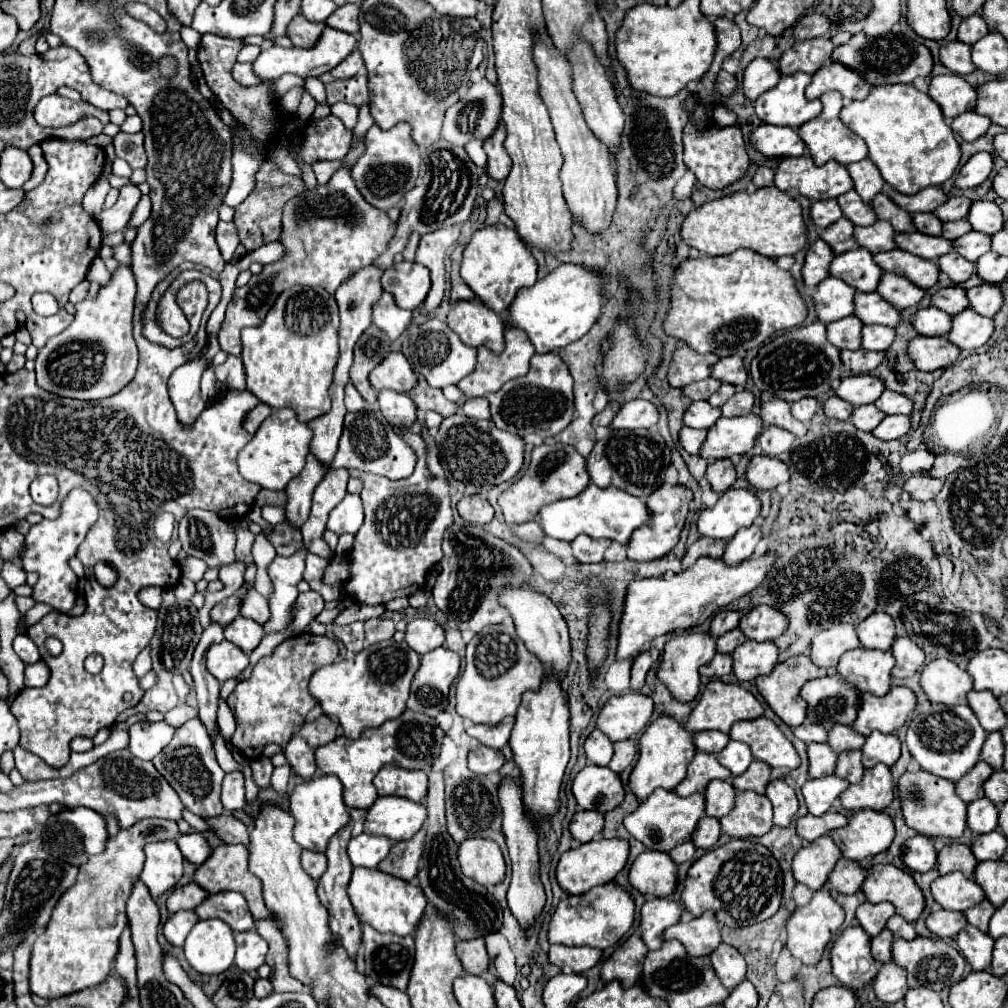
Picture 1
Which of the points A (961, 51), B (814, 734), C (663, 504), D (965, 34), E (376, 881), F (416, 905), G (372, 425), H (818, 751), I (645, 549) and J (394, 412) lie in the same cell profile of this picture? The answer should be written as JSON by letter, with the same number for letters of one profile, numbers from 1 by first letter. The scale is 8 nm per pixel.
{"A":1,"B":2,"C":3,"D":4,"E":5,"F":5,"G":6,"H":7,"I":3,"J":8}

